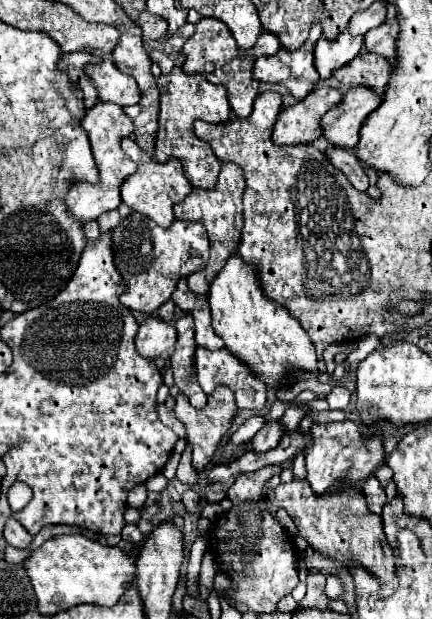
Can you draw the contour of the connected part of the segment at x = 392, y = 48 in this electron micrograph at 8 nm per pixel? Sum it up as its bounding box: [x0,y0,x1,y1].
[364,20,400,60]

